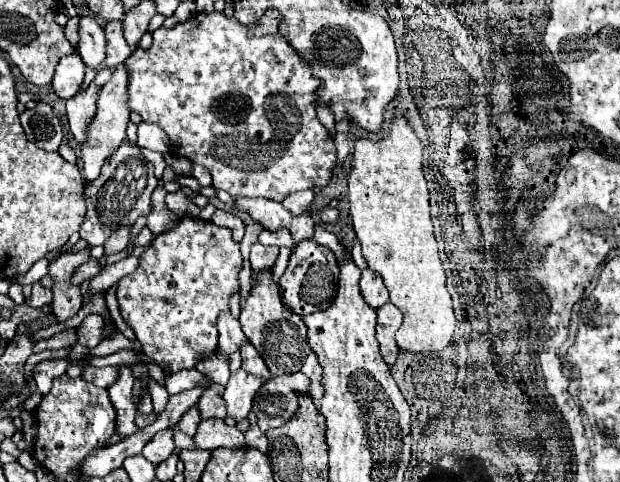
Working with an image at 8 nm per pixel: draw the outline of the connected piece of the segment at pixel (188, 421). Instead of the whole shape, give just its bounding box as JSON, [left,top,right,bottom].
[178,406,200,436]

